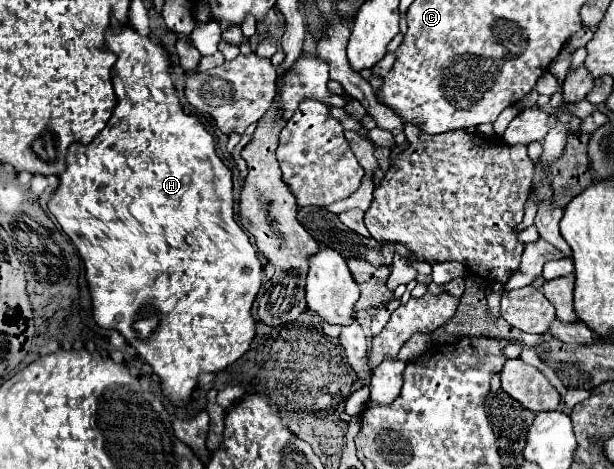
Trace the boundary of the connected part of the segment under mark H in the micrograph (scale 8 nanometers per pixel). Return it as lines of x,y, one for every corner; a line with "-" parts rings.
113,19
115,33
113,37
107,37
107,47
117,55
117,63
113,67
113,89
117,95
117,107
113,109
113,115
103,131
97,133
97,137
89,145
73,143
67,151
67,171
59,177
59,187
49,199
49,211
59,221
63,231
69,235
73,245
77,247
83,265
85,265
85,279
91,293
91,315
93,321
103,329
115,329
119,331
125,341
135,347
137,357
151,365
153,373
159,375
159,385
163,395
179,407
185,407
189,403
189,397
193,389
199,383
201,373
219,373
233,365
241,355
245,355
251,347
251,341
255,337
255,319
251,315
251,307
255,301
257,291
261,289
261,277
263,267
257,257
255,247
251,245
245,231
235,223
233,217
233,179
231,171
223,165
223,161
215,153
215,141
211,133
201,125
201,121
193,115
185,115
179,99
175,97
175,87
169,75
169,57
165,55
163,47
159,47
153,39
137,35
133,27
121,27

